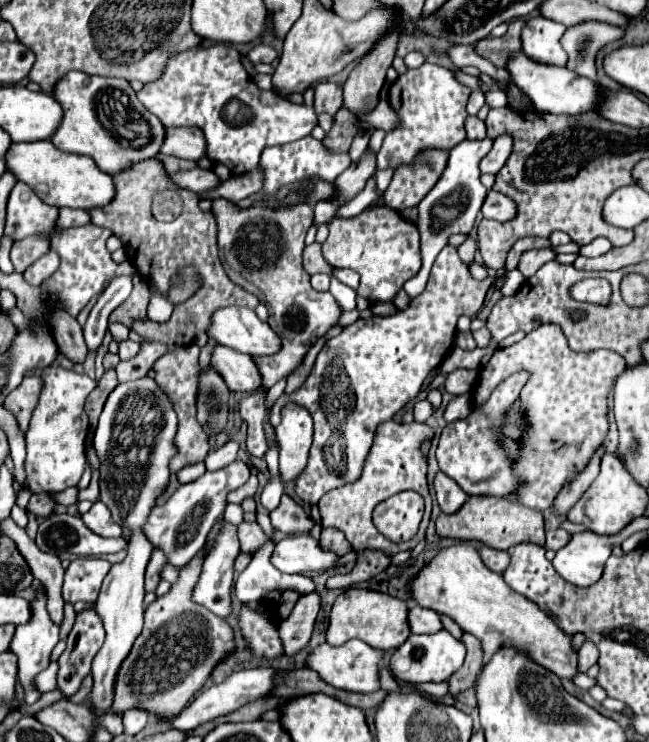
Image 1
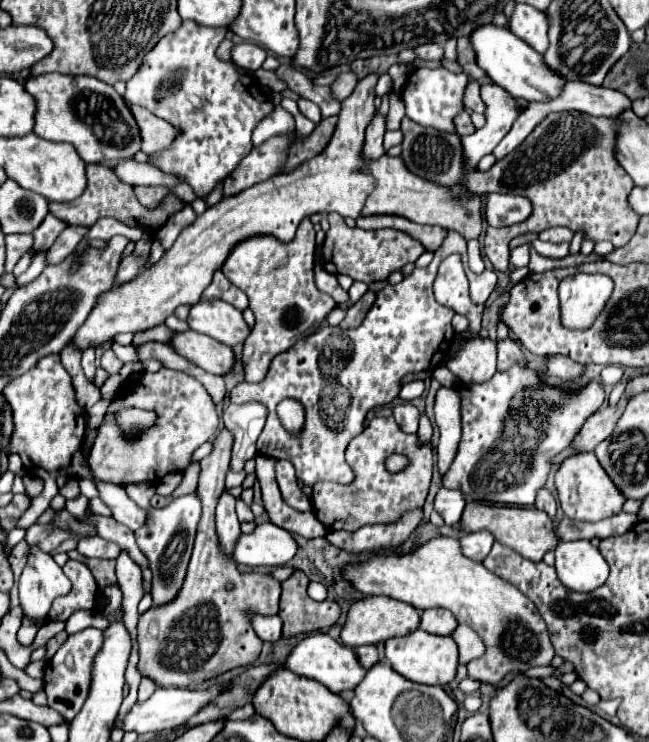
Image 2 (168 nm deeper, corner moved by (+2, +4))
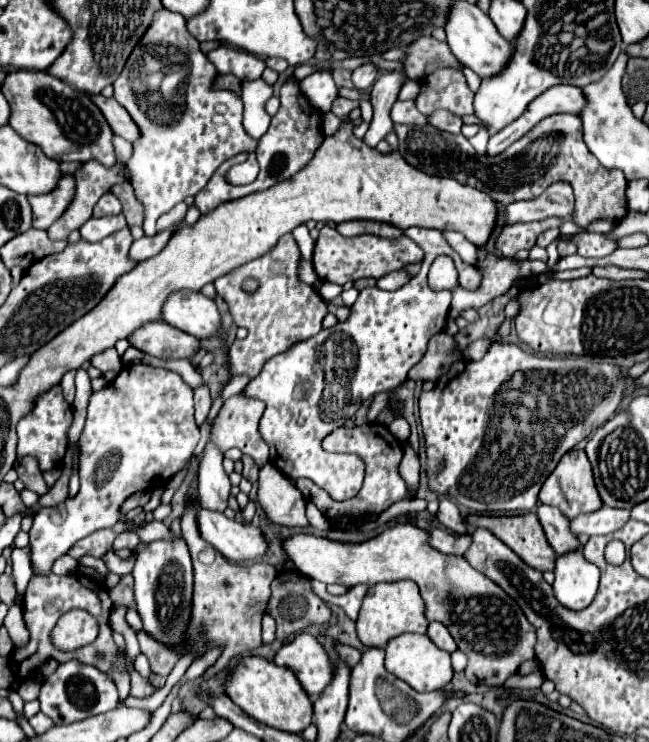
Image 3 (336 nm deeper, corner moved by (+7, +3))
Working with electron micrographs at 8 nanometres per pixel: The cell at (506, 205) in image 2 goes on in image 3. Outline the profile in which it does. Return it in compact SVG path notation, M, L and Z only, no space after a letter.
M554 182L538 198L526 202L514 202L506 206L506 220L514 222L540 222L546 218L560 218L560 234L570 236L586 232L572 220L574 212L574 194L568 182Z

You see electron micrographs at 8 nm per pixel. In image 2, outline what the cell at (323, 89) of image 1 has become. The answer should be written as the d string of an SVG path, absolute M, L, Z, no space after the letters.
M341 73L341 75L337 75L337 79L331 85L331 93L333 93L333 97L337 101L343 101L343 99L347 99L351 95L355 85L357 85L355 73Z

